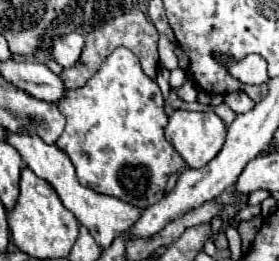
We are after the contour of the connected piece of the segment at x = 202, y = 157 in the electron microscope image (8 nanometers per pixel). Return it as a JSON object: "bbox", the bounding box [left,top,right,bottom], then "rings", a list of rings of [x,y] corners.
{"bbox":[164,110,226,168],"rings":[[[176,110],[164,132],[188,168],[202,168],[224,146],[226,124],[214,112]]]}

